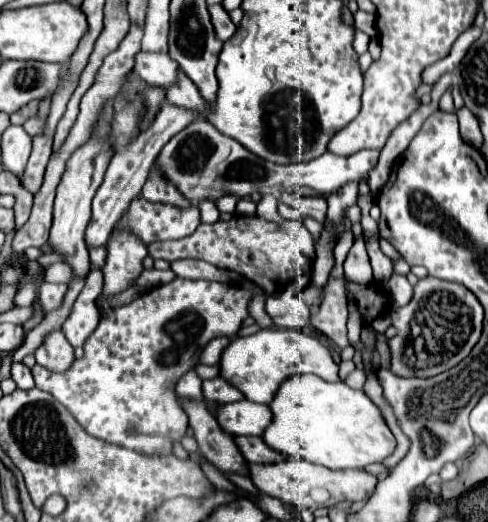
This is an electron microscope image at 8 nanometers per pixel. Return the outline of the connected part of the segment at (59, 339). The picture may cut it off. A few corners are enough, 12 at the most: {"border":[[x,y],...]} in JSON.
{"border":[[49,332],[35,350],[37,364],[53,372],[75,360],[73,346],[61,332]]}

